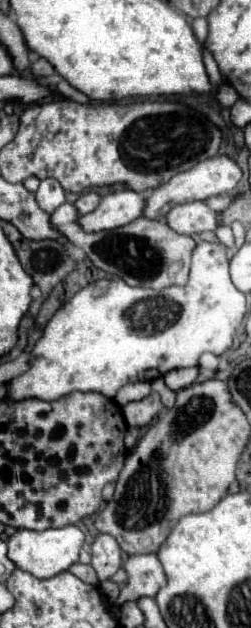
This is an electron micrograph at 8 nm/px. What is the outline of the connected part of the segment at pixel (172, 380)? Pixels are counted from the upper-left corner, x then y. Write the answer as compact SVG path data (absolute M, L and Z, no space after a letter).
M195 365L193 369L173 369L173 371L169 371L163 379L165 379L165 383L167 383L169 389L179 391L179 389L183 389L183 387L193 385L195 379L197 379L197 375L199 375L199 367Z

